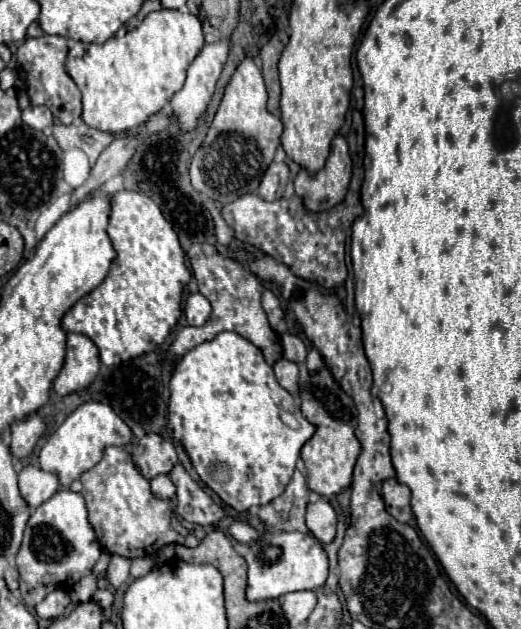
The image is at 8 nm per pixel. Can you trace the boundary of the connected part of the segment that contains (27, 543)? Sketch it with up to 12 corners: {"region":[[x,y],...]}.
{"region":[[80,493],[36,507],[16,553],[28,607],[92,573]]}

